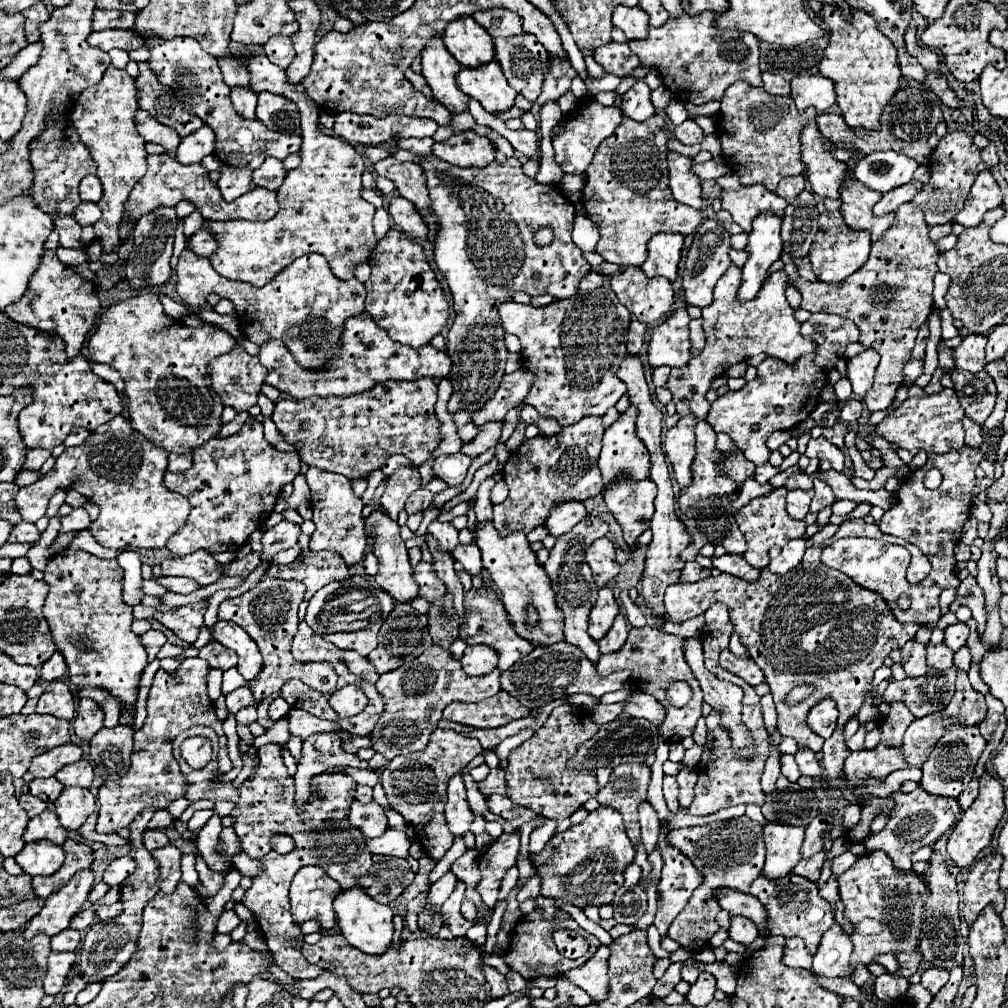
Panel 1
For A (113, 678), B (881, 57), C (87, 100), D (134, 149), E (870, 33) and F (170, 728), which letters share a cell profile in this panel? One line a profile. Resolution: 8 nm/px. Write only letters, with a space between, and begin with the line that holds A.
A
B E
C D
F

